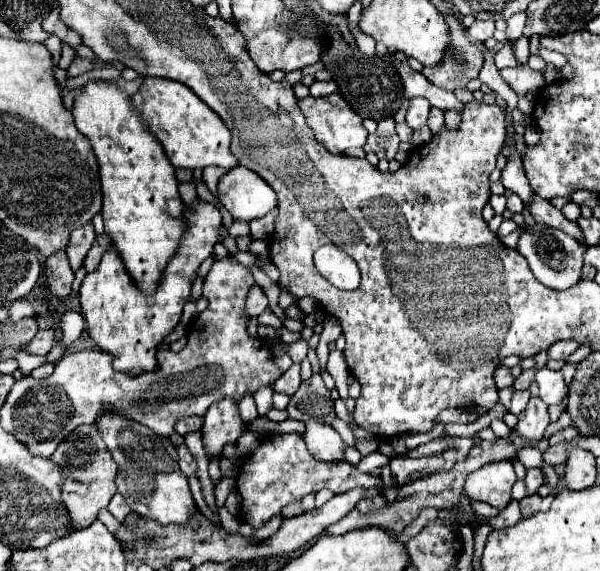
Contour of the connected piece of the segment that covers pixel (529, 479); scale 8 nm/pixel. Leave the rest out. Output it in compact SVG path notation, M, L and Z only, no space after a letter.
M529 468L527 476L525 476L525 486L527 486L527 494L537 494L539 486L545 484L545 476L541 468Z

